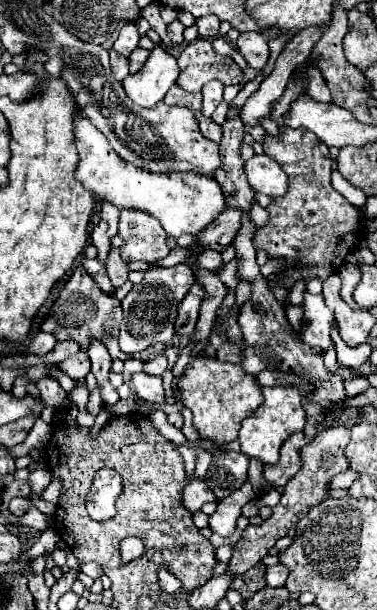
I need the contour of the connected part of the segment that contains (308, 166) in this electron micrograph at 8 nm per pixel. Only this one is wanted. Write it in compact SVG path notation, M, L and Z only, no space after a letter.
M293 77L283 97L275 101L271 117L281 125L281 135L267 135L263 141L263 151L289 175L291 187L283 197L273 199L273 203L267 207L269 223L263 229L257 229L253 237L255 247L265 249L269 257L285 257L283 267L269 279L281 277L281 283L287 289L291 289L291 285L301 277L309 281L313 277L325 279L331 273L337 273L345 261L345 255L355 249L359 237L357 231L361 229L359 211L331 185L331 159L327 145L319 143L311 131L283 127L283 111L287 111L289 103L295 101L303 91L305 79Z

